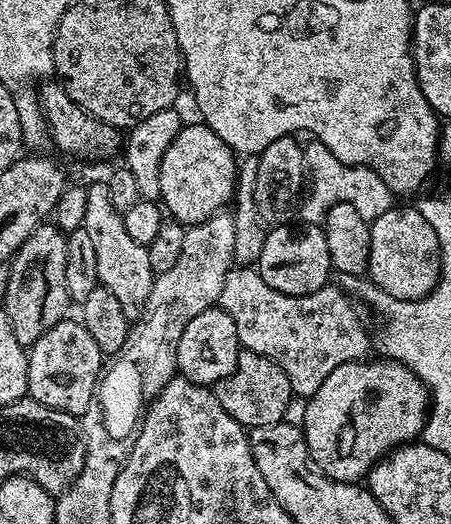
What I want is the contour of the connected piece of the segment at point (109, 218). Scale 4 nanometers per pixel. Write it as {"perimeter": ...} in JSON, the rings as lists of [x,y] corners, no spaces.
{"perimeter":[[[108,183],[88,185],[87,214],[83,227],[95,249],[95,259],[99,262],[100,287],[111,290],[115,298],[119,298],[119,306],[123,306],[123,314],[136,318],[143,314],[147,306],[147,294],[151,294],[154,273],[151,270],[151,258],[148,247],[131,238],[127,234],[127,226],[123,226],[123,213],[111,206],[111,194]]]}

